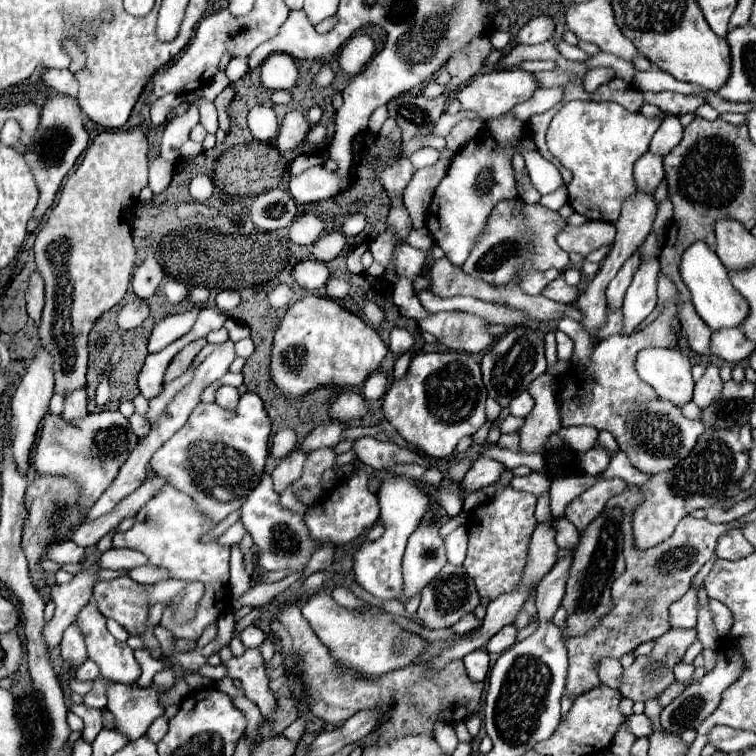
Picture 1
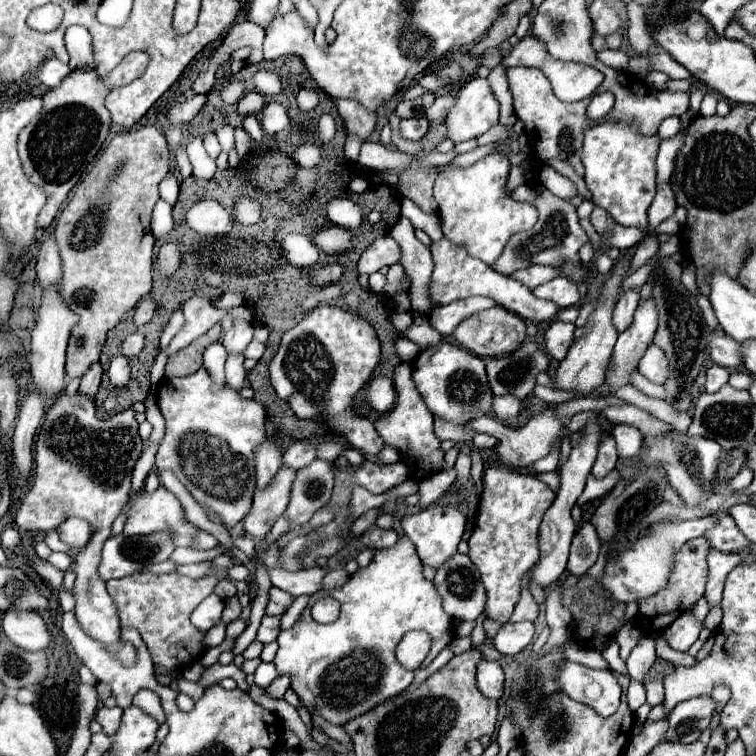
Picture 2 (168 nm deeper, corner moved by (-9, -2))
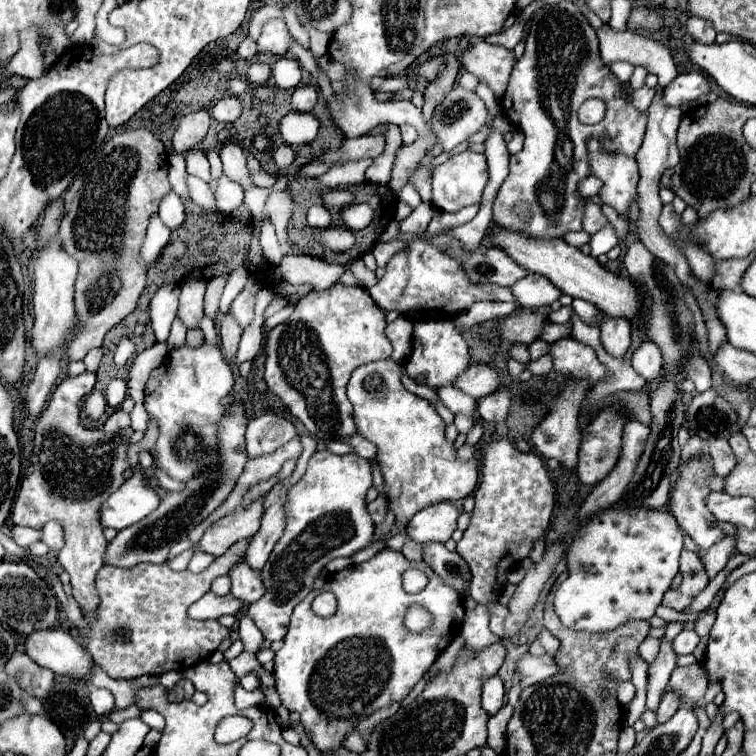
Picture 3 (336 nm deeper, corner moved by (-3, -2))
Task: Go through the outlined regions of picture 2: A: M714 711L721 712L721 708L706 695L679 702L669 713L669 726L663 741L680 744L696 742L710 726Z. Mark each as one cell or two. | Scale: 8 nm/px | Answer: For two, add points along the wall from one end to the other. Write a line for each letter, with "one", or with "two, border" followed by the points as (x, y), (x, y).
A: one

